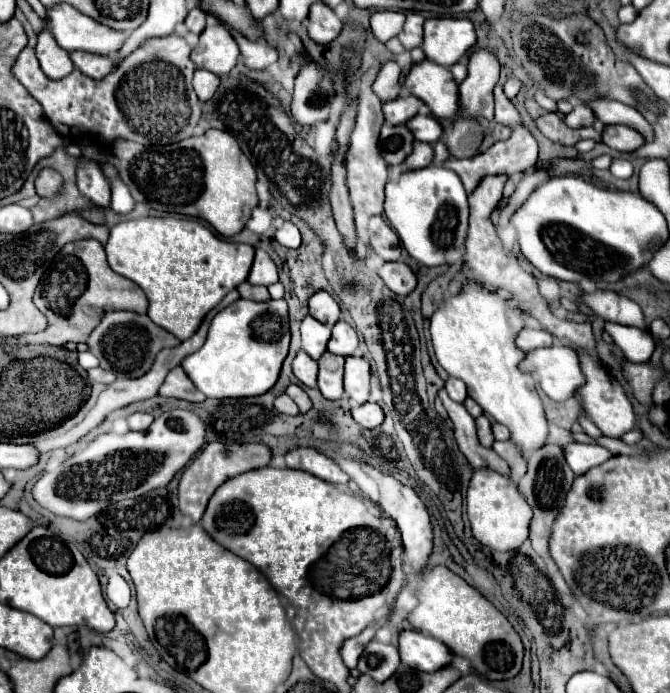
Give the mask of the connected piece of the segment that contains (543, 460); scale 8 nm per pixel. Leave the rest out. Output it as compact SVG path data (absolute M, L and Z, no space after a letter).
M546 445L536 449L530 459L528 459L528 471L526 475L518 481L518 487L522 491L522 495L526 497L528 505L534 511L532 523L530 523L530 543L534 547L534 551L538 555L546 555L548 553L548 543L550 543L550 535L552 535L552 523L556 521L560 509L564 507L566 495L572 487L574 481L574 473L568 467L566 459L564 459L564 451L558 445Z

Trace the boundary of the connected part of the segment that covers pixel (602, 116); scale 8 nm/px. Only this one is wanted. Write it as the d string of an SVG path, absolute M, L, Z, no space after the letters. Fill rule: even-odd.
M598 99L592 101L590 107L594 109L594 113L598 113L598 119L606 125L626 125L636 129L646 143L654 141L654 129L650 127L650 123L632 107L626 107L624 103L618 101L610 101L610 99Z

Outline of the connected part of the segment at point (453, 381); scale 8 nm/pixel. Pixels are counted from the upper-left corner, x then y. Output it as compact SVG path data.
M448 377L446 383L444 383L444 389L446 389L450 399L454 399L456 403L464 403L464 399L466 399L466 385L462 381L458 381L456 377Z

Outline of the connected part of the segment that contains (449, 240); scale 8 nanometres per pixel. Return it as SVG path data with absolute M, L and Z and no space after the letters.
M428 165L424 169L404 171L396 181L388 181L384 215L408 255L426 267L450 263L452 253L464 245L468 233L466 191L460 177L446 167Z

